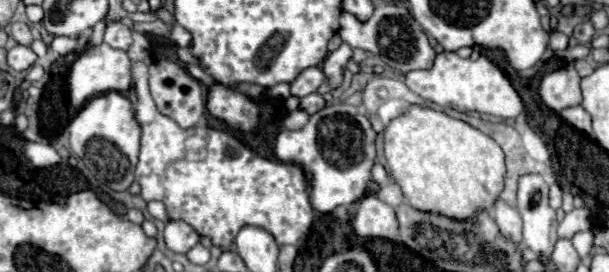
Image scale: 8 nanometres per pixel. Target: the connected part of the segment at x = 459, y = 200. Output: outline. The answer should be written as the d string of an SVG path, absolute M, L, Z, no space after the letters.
M410 105L406 113L392 119L384 129L384 155L394 181L402 187L406 201L422 211L436 211L454 219L476 219L478 209L492 209L504 187L504 153L500 145L480 129L422 105Z

